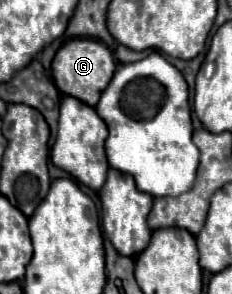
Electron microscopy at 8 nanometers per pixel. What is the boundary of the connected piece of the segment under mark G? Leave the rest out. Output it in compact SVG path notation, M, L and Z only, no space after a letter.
M73 39L71 43L65 43L53 59L53 81L57 89L63 95L75 97L83 101L89 107L95 107L103 89L109 85L113 73L115 73L115 59L111 51L103 43L95 43L91 39Z

